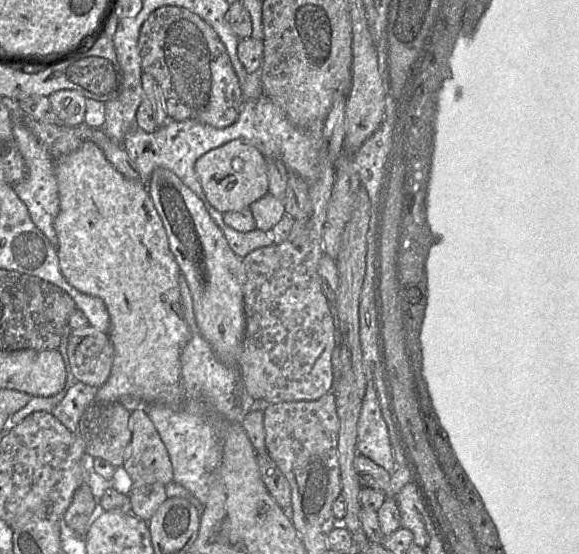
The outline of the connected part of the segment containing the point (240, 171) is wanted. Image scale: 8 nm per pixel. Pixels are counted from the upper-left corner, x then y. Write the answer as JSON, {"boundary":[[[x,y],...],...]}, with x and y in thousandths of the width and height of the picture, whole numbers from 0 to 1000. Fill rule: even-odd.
{"boundary":[[[402,253],[349,280],[337,294],[337,310],[359,365],[387,386],[415,381],[463,348],[459,287],[421,253]]]}

